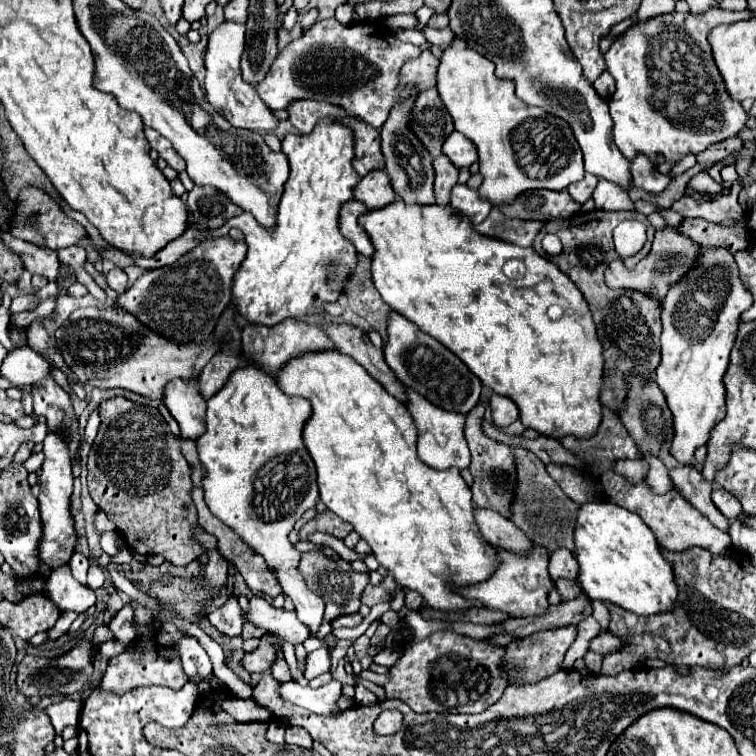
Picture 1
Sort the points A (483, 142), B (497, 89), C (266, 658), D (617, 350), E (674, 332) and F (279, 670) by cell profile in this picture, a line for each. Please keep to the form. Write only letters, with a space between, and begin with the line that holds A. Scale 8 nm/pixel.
A B
C
D
E
F

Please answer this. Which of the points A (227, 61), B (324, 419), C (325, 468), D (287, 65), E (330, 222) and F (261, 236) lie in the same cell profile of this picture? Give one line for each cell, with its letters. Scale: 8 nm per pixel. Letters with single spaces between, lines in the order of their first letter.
A
B C
D
E F

